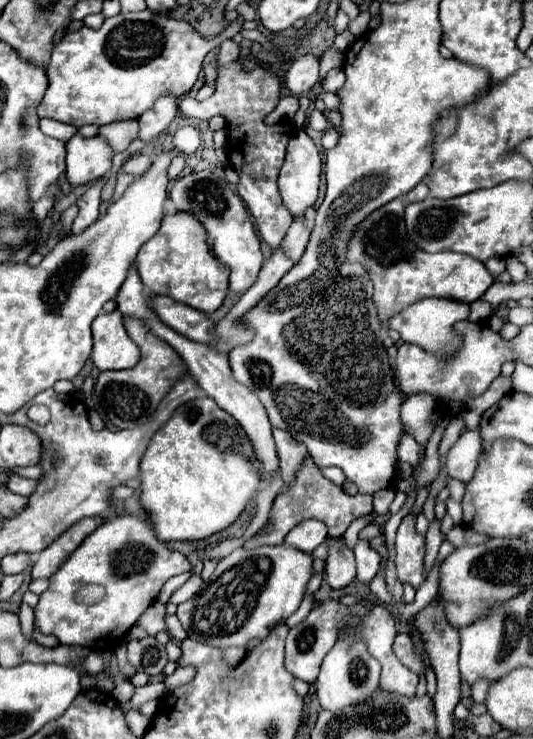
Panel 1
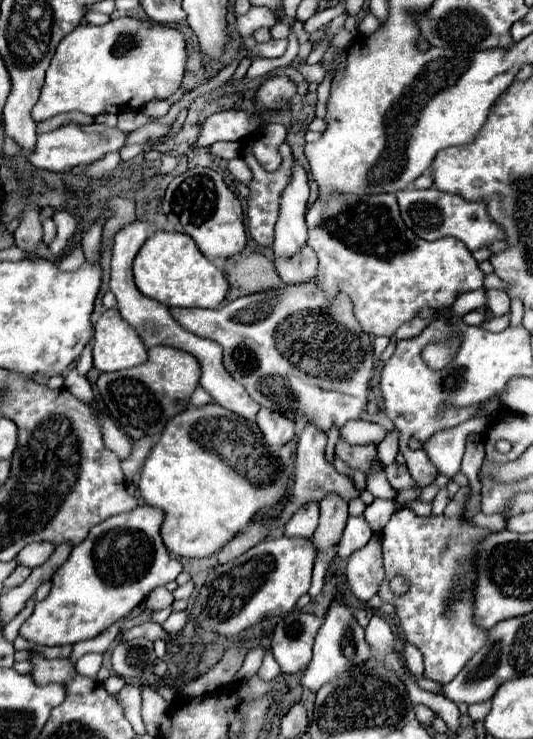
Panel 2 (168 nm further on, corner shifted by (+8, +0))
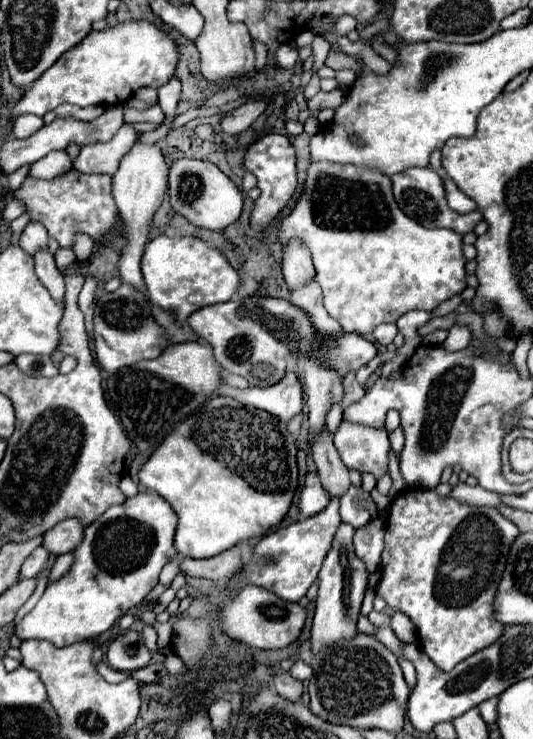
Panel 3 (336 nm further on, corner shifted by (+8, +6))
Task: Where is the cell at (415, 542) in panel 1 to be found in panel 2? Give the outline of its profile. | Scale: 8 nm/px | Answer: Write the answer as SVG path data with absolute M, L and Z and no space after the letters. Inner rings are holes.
M401 508L397 510L391 520L387 522L387 526L383 528L381 536L383 536L383 558L385 558L385 572L387 578L393 578L397 574L405 576L411 580L411 590L405 596L395 596L389 590L389 584L383 582L379 588L379 598L387 604L395 606L399 624L407 636L409 642L413 642L421 654L423 654L423 662L425 662L425 678L435 680L439 684L447 684L451 682L459 670L467 664L469 658L473 658L487 640L487 630L479 628L473 622L473 580L475 576L475 560L477 560L477 546L479 542L489 536L493 530L475 526L473 522L461 518L461 516L417 516L413 510L409 508Z

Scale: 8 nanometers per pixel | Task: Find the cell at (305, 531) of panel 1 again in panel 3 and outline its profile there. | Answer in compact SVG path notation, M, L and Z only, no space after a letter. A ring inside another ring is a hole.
M307 474L307 480L299 494L299 504L297 504L301 516L309 518L313 514L319 514L321 510L325 510L327 504L329 504L329 496L321 488L319 478L315 474Z

